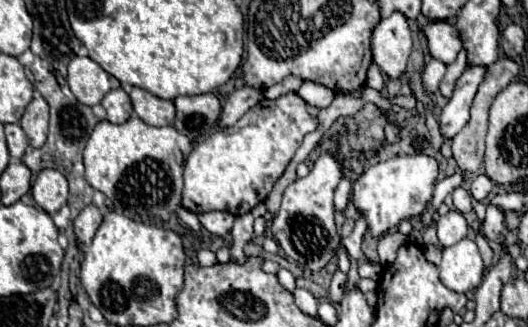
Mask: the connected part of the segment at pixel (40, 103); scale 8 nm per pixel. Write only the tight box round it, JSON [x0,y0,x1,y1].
[19,97,49,147]

